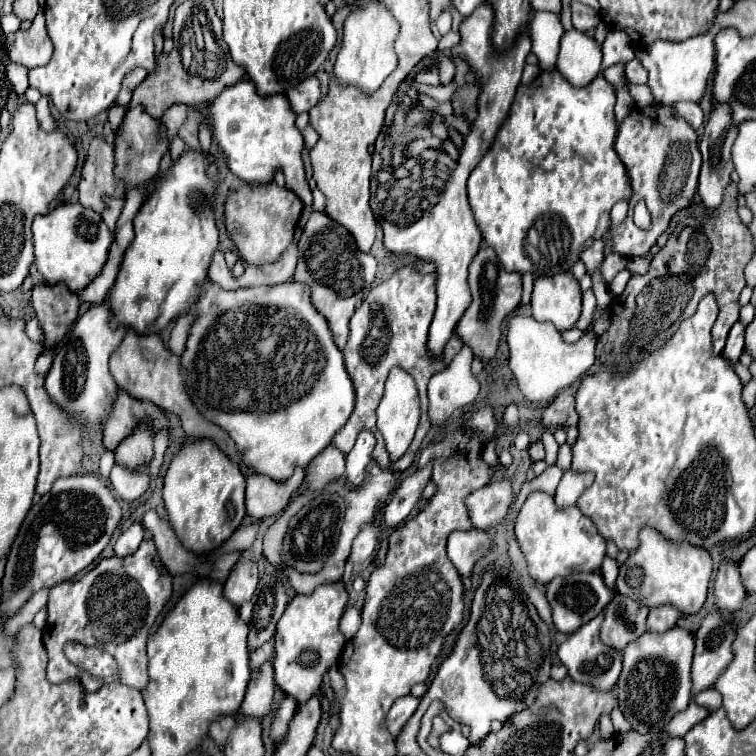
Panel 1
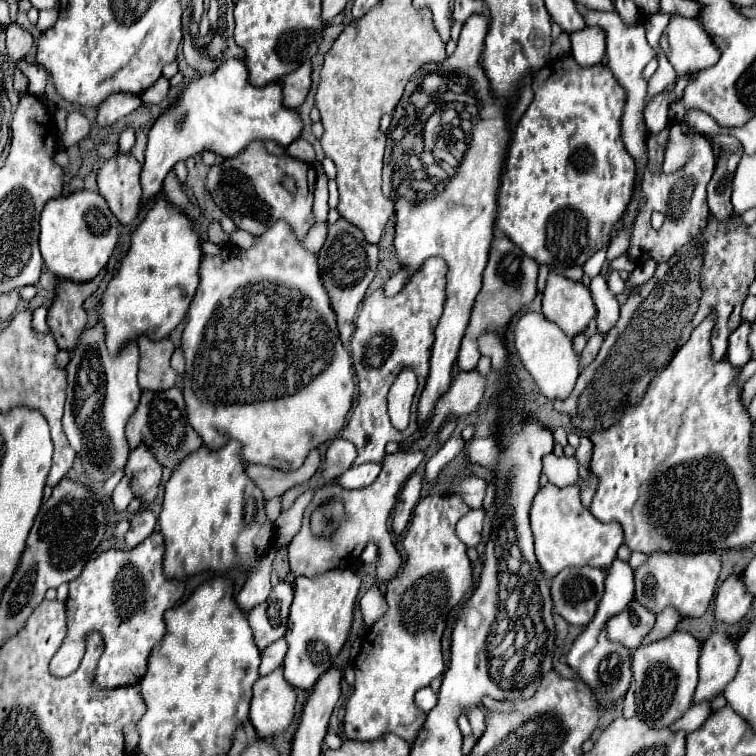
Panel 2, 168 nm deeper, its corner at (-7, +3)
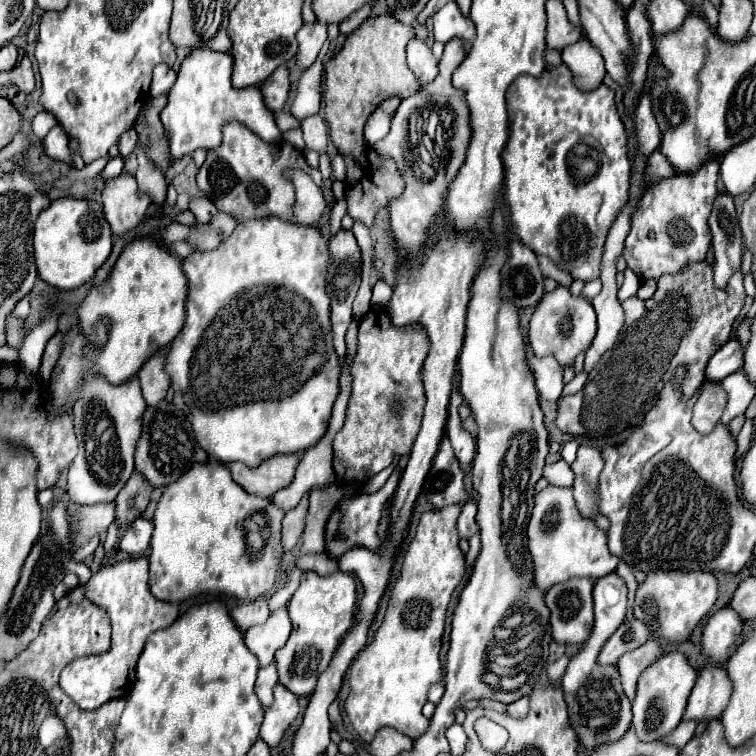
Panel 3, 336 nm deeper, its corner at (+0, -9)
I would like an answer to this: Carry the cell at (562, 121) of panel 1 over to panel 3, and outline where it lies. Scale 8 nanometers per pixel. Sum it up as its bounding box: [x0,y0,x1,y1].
[502,66,630,282]

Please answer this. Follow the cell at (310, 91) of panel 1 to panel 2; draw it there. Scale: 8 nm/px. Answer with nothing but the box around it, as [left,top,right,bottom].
[281,62,311,108]

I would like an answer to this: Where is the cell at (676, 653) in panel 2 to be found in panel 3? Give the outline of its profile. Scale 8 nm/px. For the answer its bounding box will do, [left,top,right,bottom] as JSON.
[632,652,696,740]

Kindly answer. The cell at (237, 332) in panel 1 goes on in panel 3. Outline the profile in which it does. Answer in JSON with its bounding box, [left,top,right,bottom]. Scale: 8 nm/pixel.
[168,216,340,468]

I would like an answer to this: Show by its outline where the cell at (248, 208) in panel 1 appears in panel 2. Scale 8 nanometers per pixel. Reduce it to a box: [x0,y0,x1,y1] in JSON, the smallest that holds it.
[205,140,315,240]

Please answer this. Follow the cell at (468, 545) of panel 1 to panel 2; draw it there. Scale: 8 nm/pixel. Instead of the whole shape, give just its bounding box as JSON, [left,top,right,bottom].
[457,508,483,546]

